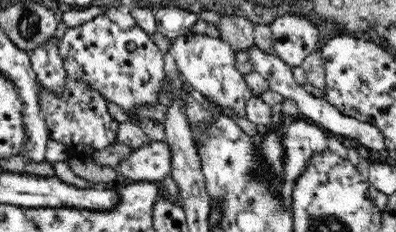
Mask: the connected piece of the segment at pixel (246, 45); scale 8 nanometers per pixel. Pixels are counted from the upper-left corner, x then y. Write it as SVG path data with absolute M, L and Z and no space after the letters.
M223 17L218 24L218 36L221 40L227 41L233 50L251 50L255 45L255 25L241 17Z

